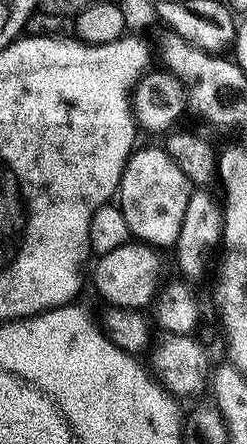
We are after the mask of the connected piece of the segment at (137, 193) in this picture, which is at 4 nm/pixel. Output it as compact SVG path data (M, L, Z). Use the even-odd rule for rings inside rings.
M135 148L126 160L120 186L120 208L124 219L128 219L131 238L155 247L177 246L191 192L189 179L167 155L165 148Z

